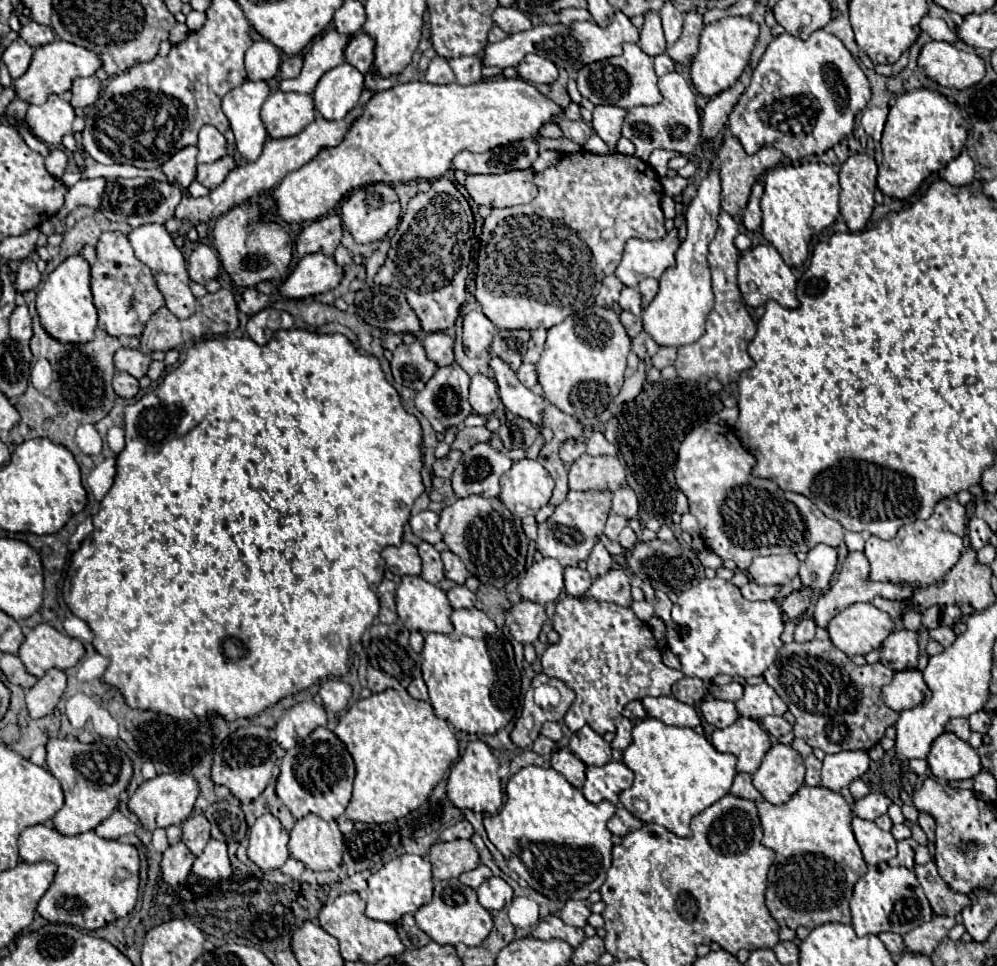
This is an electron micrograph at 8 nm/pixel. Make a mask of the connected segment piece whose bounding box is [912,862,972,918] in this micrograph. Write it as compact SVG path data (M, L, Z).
M928 862L924 866L914 864L914 874L920 882L920 886L924 888L924 894L932 906L932 912L938 916L950 916L954 918L954 914L960 914L962 908L970 906L972 900L968 894L954 894L938 876L936 872L936 864Z

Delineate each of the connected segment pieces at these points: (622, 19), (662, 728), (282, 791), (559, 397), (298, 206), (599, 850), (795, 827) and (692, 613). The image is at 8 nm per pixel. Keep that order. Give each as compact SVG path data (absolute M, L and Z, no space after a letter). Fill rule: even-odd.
M616 12L614 20L606 28L598 26L596 22L572 22L568 26L566 24L540 24L526 32L510 34L502 42L488 44L484 48L482 60L486 66L508 68L508 66L518 66L526 54L534 52L538 56L552 60L558 68L580 70L586 64L606 60L612 56L620 56L624 42L638 42L638 30L634 28L634 24L630 22L628 16L624 16L622 12Z
M656 718L636 722L632 738L632 744L624 750L624 764L634 772L636 778L632 788L620 794L622 806L642 822L666 826L676 836L688 838L692 816L706 810L730 792L736 776L736 756L718 752L692 728L666 726Z
M316 728L306 740L286 752L280 762L280 776L276 780L276 794L292 812L294 818L302 818L308 812L322 816L324 820L336 820L344 814L354 782L354 760L346 746L328 728Z
M590 306L586 310L574 312L564 322L548 330L544 352L536 364L544 398L564 414L570 414L578 420L598 416L624 386L628 352L630 338L614 310Z
M494 78L480 80L470 86L462 84L428 84L428 82L408 82L396 84L390 90L378 92L364 106L364 114L352 124L344 142L336 148L324 148L314 160L290 172L280 186L274 188L274 200L278 206L278 214L284 222L304 222L316 220L332 210L338 200L342 200L350 190L372 182L396 184L396 182L412 182L412 180L436 180L436 168L444 168L444 174L450 170L452 158L462 152L486 152L496 146L506 146L520 140L538 138L538 130L548 122L558 122L564 114L554 100L546 94L538 92L534 84L522 78Z
M526 766L514 774L506 786L506 804L494 814L484 818L484 828L490 842L502 852L510 870L514 870L530 888L544 894L550 900L586 900L590 892L604 884L606 870L610 868L612 834L606 822L614 816L616 806L610 802L592 804L584 798L582 790L574 788L552 768Z
M802 786L780 806L764 800L756 808L764 832L762 844L776 852L766 890L766 906L772 918L792 930L798 926L812 930L826 922L850 924L848 900L856 880L866 874L866 862L850 828L850 804L838 792Z
M718 576L712 580L704 578L696 586L680 592L672 608L672 620L674 620L674 632L666 634L670 650L680 660L684 676L690 676L690 678L696 676L704 682L710 682L718 674L742 676L742 678L762 676L774 664L778 650L784 646L784 642L780 640L780 634L784 630L784 614L780 606L774 600L750 602L742 596L738 586Z

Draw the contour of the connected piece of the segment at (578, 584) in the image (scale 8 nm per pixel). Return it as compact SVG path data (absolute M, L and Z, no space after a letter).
M566 568L564 570L564 584L566 584L566 592L570 596L582 596L590 584L592 584L592 578L588 574L588 570L584 568Z

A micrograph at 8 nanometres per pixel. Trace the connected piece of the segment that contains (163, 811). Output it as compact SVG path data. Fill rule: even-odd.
M168 772L168 774L158 774L156 778L144 782L136 794L130 798L128 808L142 820L142 824L148 830L154 828L168 828L172 824L182 824L194 808L194 802L200 794L200 784L192 774L182 774L182 772Z

